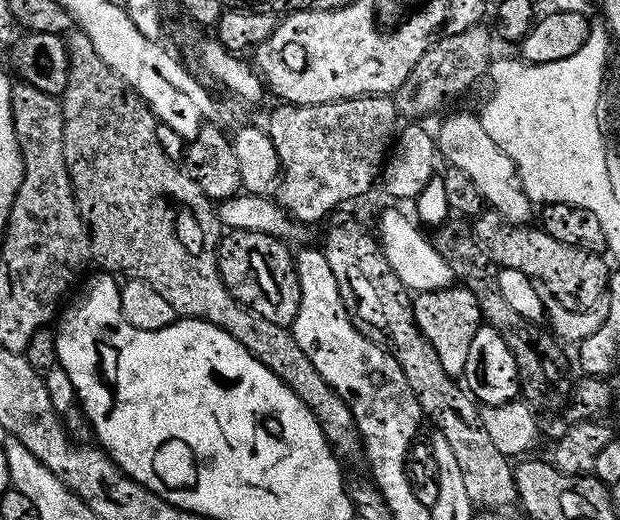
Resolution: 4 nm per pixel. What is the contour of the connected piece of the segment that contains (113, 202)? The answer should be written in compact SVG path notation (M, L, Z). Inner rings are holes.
M73 29L70 35L64 36L64 41L65 48L69 50L69 72L63 93L59 96L63 113L63 157L67 161L67 173L71 177L77 208L82 221L85 222L85 228L89 231L89 253L92 262L94 264L97 262L96 266L100 270L108 271L114 276L147 281L147 285L151 285L151 289L155 289L155 293L160 293L171 304L171 309L175 309L178 316L187 319L205 319L211 325L223 329L223 333L231 333L231 337L235 337L235 341L239 341L239 345L243 345L243 349L247 349L260 363L267 365L267 369L271 369L271 373L275 373L275 377L279 377L279 381L286 383L305 402L307 409L311 409L315 421L319 421L319 425L323 429L323 437L328 441L329 448L333 450L334 457L345 465L357 462L360 464L365 458L365 446L361 444L361 434L355 425L355 417L351 417L351 409L347 409L343 397L339 397L339 393L335 393L335 389L331 389L331 385L327 385L327 381L323 381L323 377L319 377L319 372L315 370L315 365L311 365L307 353L303 353L303 349L299 349L299 341L295 341L292 330L288 327L273 325L266 318L259 317L253 311L241 306L225 288L217 268L217 246L223 236L223 224L217 217L214 200L208 199L203 193L203 189L199 189L199 185L195 185L195 181L191 181L189 174L173 159L165 155L164 149L160 147L159 140L155 135L158 121L154 117L152 109L109 68L107 61L103 61L103 57L99 57L99 53L95 53L95 45L91 45L91 41L82 31Z

